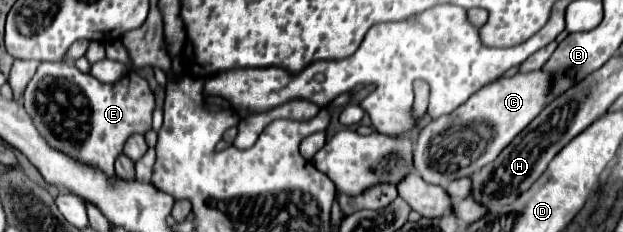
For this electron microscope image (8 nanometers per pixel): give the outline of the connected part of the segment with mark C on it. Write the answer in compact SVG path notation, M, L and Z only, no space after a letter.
M542 70L498 78L480 88L452 114L426 124L414 142L414 170L428 182L446 186L452 180L468 178L490 164L512 142L548 102L550 82Z

